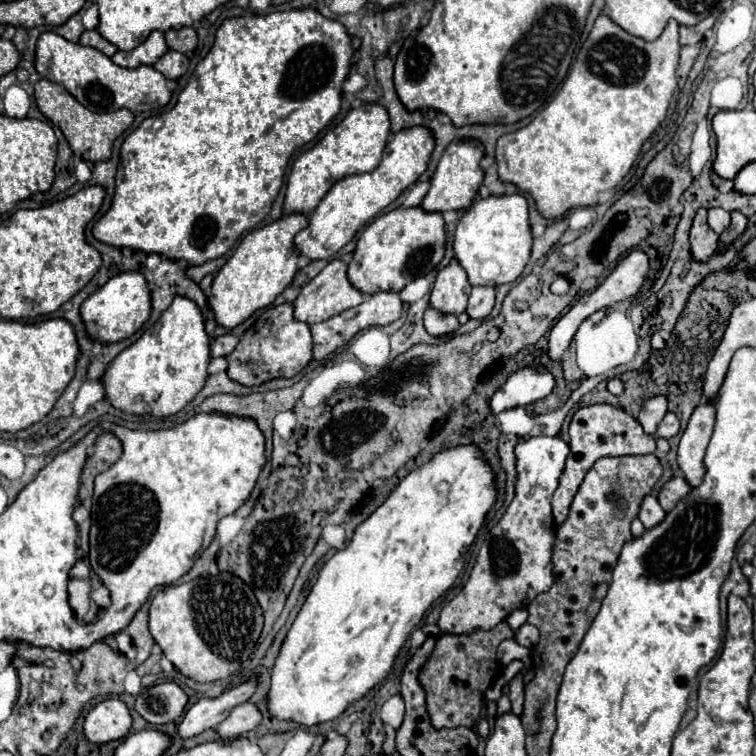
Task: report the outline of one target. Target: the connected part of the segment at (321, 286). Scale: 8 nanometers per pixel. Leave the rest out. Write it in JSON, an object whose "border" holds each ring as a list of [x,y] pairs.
{"border":[[[331,260],[311,282],[307,282],[301,288],[301,294],[297,296],[297,300],[293,302],[293,310],[295,310],[295,320],[305,322],[305,324],[317,324],[317,322],[325,322],[357,304],[361,304],[365,300],[365,294],[361,294],[357,288],[351,286],[351,282],[347,280],[347,266],[341,260]]]}

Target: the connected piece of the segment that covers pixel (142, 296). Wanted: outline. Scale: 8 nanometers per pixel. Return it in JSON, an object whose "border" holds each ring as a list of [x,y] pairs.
{"border":[[[123,272],[119,276],[113,276],[103,288],[99,288],[81,304],[79,312],[85,324],[85,332],[91,340],[97,340],[101,344],[111,344],[111,342],[129,338],[147,322],[151,312],[151,296],[143,274]]]}

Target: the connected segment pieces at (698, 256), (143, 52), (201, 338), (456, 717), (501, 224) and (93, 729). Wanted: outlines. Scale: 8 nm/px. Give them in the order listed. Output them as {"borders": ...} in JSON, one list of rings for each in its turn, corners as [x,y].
{"borders":[[[[699,208],[689,232],[691,242],[691,256],[695,262],[707,262],[717,248],[717,234],[707,224],[707,210]]],[[[151,32],[147,36],[147,40],[141,42],[137,48],[133,48],[129,52],[119,50],[111,60],[117,66],[123,66],[123,68],[137,68],[137,66],[143,66],[143,64],[151,66],[165,52],[167,52],[167,44],[165,44],[165,38],[163,38],[163,32]]],[[[177,296],[167,312],[109,364],[101,378],[105,398],[113,408],[127,414],[151,414],[157,418],[177,414],[203,388],[209,360],[209,338],[201,312],[195,308],[195,302]]],[[[507,622],[497,624],[493,630],[473,630],[471,634],[453,636],[443,634],[437,638],[437,644],[427,658],[427,662],[419,670],[419,684],[427,696],[427,712],[431,724],[441,728],[473,728],[477,724],[481,706],[483,706],[483,692],[493,682],[499,672],[497,664],[497,646],[505,640],[513,638],[513,630]]],[[[521,194],[487,196],[477,200],[459,220],[453,240],[457,262],[467,272],[473,286],[499,286],[515,282],[531,256],[531,228],[527,200]]],[[[107,698],[87,714],[83,728],[87,740],[95,744],[119,740],[131,728],[131,710],[123,700]]]]}

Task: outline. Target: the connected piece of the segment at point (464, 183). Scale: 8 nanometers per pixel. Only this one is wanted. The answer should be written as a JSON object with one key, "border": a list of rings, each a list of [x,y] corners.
{"border":[[[461,140],[461,142],[451,142],[439,164],[437,164],[437,170],[435,170],[435,176],[431,180],[431,188],[425,196],[425,200],[421,202],[421,208],[425,212],[449,212],[449,210],[463,210],[463,208],[469,208],[481,182],[483,182],[483,172],[479,170],[479,162],[483,158],[483,146],[481,144],[475,144],[475,142],[467,142],[467,140]]]}

